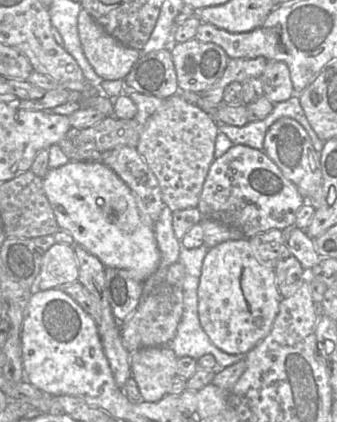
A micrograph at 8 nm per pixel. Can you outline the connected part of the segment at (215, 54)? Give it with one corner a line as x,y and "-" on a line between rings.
196,38
183,43
173,43
170,47
179,91
200,93
216,83
224,73
229,57
215,43
204,43

